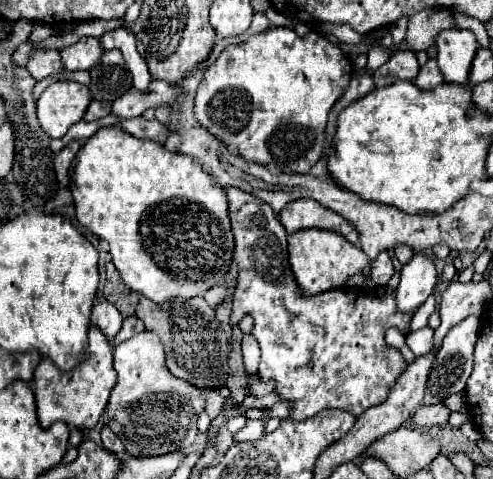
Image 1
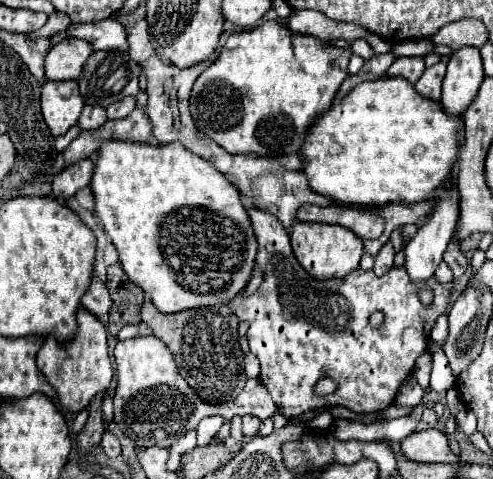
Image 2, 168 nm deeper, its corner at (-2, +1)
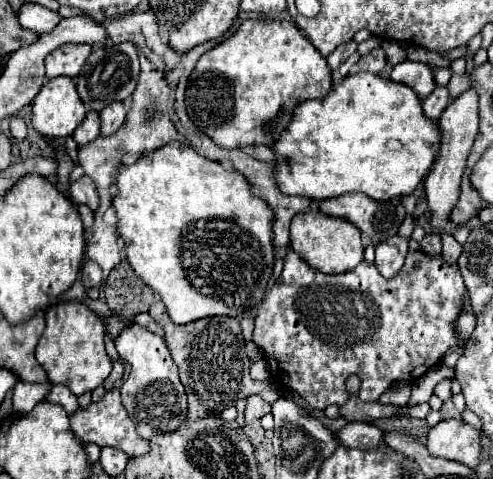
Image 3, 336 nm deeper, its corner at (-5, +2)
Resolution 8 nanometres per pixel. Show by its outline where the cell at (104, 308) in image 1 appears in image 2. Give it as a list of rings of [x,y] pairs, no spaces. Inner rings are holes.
[[[92,276],[90,286],[86,290],[86,294],[82,296],[82,306],[86,310],[90,310],[94,316],[104,316],[110,312],[110,294],[106,290],[106,284],[102,280],[98,280],[98,276]]]

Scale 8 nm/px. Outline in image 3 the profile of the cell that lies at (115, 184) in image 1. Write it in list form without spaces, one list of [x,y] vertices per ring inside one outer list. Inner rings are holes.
[[[171,141],[171,143],[155,149],[151,155],[141,155],[131,165],[121,165],[117,171],[117,177],[115,177],[115,187],[117,187],[117,195],[113,197],[113,207],[117,211],[117,231],[125,243],[129,265],[133,267],[135,275],[139,275],[161,297],[171,321],[175,321],[177,325],[185,325],[185,323],[197,321],[201,317],[213,317],[213,315],[241,317],[241,315],[253,311],[261,303],[263,293],[267,291],[267,285],[271,283],[271,271],[273,271],[273,245],[271,245],[273,211],[269,209],[269,205],[265,201],[261,201],[259,197],[255,197],[249,191],[249,183],[243,179],[243,175],[239,175],[239,171],[229,171],[221,163],[215,163],[215,161],[195,153],[185,143]]]

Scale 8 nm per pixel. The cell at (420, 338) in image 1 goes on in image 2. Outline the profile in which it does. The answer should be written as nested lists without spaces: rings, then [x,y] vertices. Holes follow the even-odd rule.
[[[428,342],[428,354],[432,354],[432,378],[430,378],[430,388],[436,392],[446,392],[454,386],[456,378],[446,362],[444,352],[434,348],[432,342]]]

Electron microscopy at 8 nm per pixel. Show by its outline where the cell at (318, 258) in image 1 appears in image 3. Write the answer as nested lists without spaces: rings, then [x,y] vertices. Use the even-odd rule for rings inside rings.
[[[307,211],[297,213],[291,221],[291,247],[295,253],[299,253],[313,269],[321,273],[347,273],[355,269],[363,261],[363,241],[361,231],[347,223],[345,219],[327,217],[319,211]]]

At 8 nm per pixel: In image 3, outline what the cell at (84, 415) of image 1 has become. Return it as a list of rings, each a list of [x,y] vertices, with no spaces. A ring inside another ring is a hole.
[[[63,301],[45,311],[47,329],[37,345],[37,361],[47,371],[51,383],[67,385],[77,397],[97,389],[111,373],[111,359],[103,343],[101,319],[81,301]]]

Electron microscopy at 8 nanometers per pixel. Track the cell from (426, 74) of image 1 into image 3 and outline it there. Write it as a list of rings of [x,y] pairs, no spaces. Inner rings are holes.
[[[435,85],[435,91],[431,95],[427,95],[427,99],[421,101],[423,103],[423,111],[429,119],[439,119],[441,113],[445,111],[447,103],[449,103],[449,91],[447,87]]]

